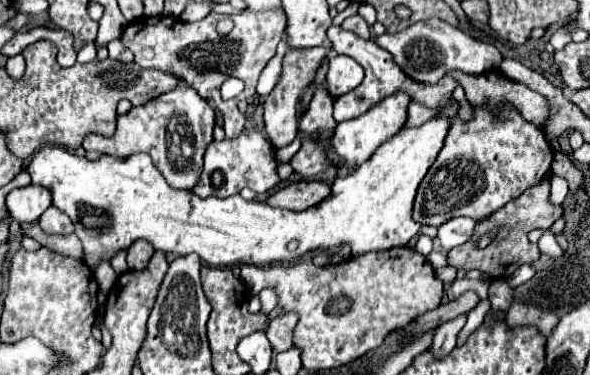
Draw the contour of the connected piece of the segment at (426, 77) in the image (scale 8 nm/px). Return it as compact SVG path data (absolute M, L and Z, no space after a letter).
M431 17L419 23L409 25L403 31L397 33L383 33L375 39L379 47L389 51L393 55L395 65L401 67L401 71L411 77L417 83L429 83L435 85L439 79L443 79L449 71L463 71L463 73L489 73L491 69L499 69L499 51L491 43L477 41L475 37L467 35L459 27L451 27L449 23Z

